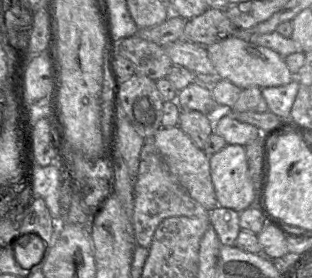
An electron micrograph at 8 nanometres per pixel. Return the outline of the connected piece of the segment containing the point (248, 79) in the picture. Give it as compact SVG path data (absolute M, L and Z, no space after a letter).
M235 33L224 40L213 43L207 46L207 51L215 68L216 77L228 80L241 89L283 86L295 78L283 56L273 49L249 41L243 34Z

